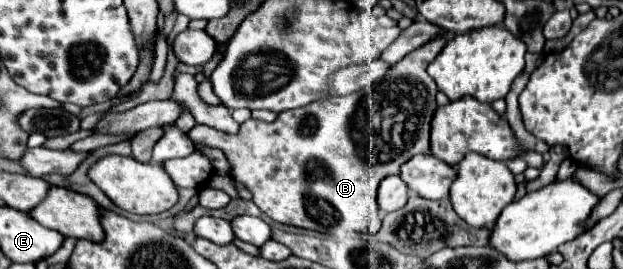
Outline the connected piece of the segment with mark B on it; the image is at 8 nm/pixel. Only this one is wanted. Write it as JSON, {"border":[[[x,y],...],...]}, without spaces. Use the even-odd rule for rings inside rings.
{"border":[[[440,36],[434,42],[428,42],[428,46],[414,50],[398,64],[394,64],[386,78],[378,82],[378,94],[376,88],[370,86],[362,92],[352,92],[350,96],[332,96],[296,110],[280,112],[272,124],[250,118],[234,136],[218,134],[208,126],[194,126],[188,136],[198,144],[220,148],[230,162],[230,176],[252,192],[252,202],[274,222],[316,232],[330,232],[334,226],[352,224],[354,232],[374,236],[382,226],[376,202],[380,182],[390,174],[400,174],[400,166],[412,156],[430,152],[430,122],[438,108],[438,88],[436,82],[428,76],[426,68],[444,48],[444,44],[446,38]]]}

